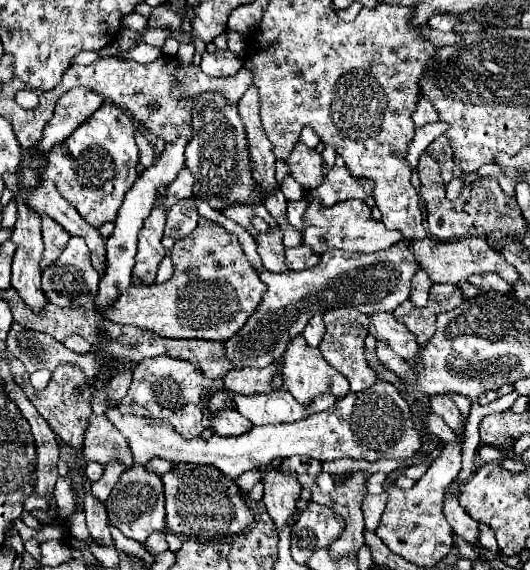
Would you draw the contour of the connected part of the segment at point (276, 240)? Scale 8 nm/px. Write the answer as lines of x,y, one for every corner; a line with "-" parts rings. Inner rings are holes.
273,227
273,229
269,229
269,233
259,235
255,239
257,241
257,253
261,255
265,269
269,269
273,273
289,271
289,269
283,269
285,267
285,245
281,243
281,237
283,235
281,235
279,227

